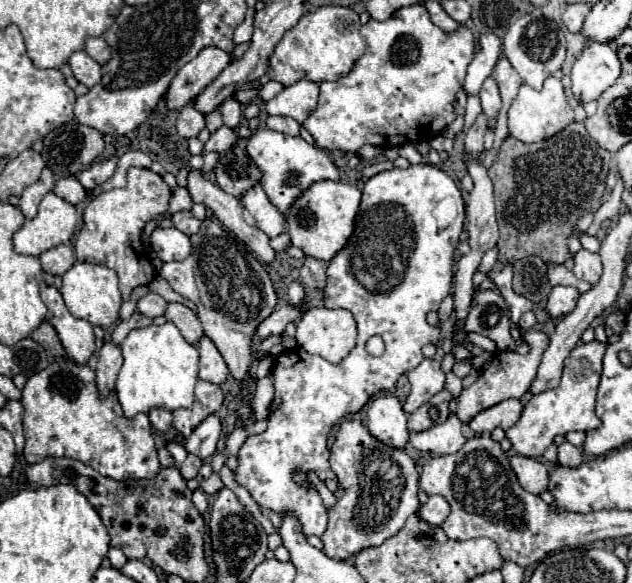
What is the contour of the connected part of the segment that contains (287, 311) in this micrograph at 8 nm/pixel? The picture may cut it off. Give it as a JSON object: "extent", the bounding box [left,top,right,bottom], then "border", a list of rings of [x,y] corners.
{"extent":[254,306,302,340],"border":[[[284,306],[280,310],[274,310],[266,320],[262,320],[262,324],[258,324],[254,334],[262,340],[270,338],[270,336],[278,336],[284,332],[288,322],[298,320],[300,314],[302,314],[302,308],[294,308],[294,306]]]}

